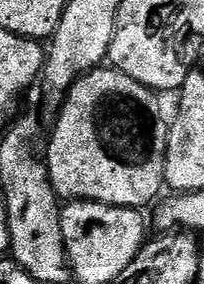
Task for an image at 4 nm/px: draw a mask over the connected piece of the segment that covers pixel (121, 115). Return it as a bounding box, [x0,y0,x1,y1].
[44,68,168,208]

